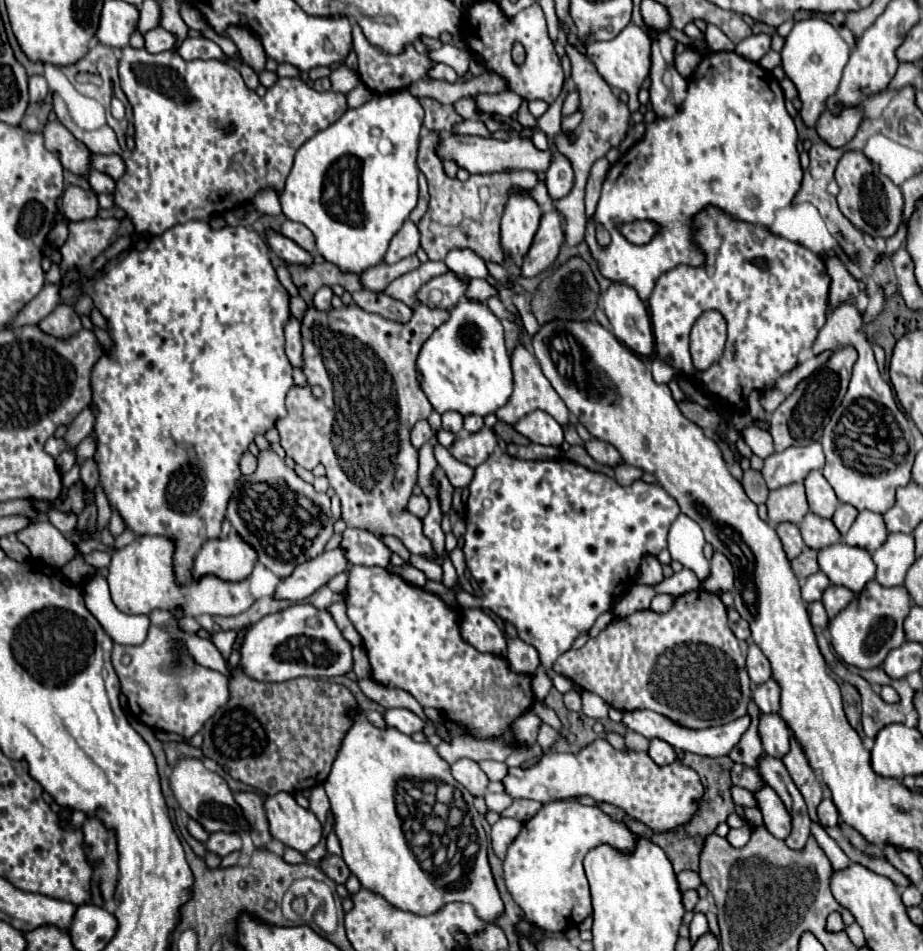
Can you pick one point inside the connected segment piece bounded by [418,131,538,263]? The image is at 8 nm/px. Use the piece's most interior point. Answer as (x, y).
(457, 219)

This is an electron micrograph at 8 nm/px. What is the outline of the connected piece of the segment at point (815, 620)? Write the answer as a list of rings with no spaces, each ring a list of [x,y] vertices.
[[[820,601],[808,605],[808,615],[810,615],[810,621],[814,627],[820,627],[820,629],[828,627],[828,615],[826,615],[826,609]]]

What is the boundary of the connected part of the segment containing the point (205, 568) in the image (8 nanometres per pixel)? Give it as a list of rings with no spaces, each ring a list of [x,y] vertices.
[[[236,531],[226,539],[210,539],[198,551],[194,559],[192,577],[202,579],[204,575],[216,575],[224,581],[242,581],[250,575],[256,565],[254,549],[244,543]]]

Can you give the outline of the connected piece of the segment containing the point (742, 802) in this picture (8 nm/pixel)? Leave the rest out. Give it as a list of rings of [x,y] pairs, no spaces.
[[[732,787],[732,797],[734,797],[734,803],[740,805],[740,807],[758,807],[754,793],[750,793],[742,787]]]

